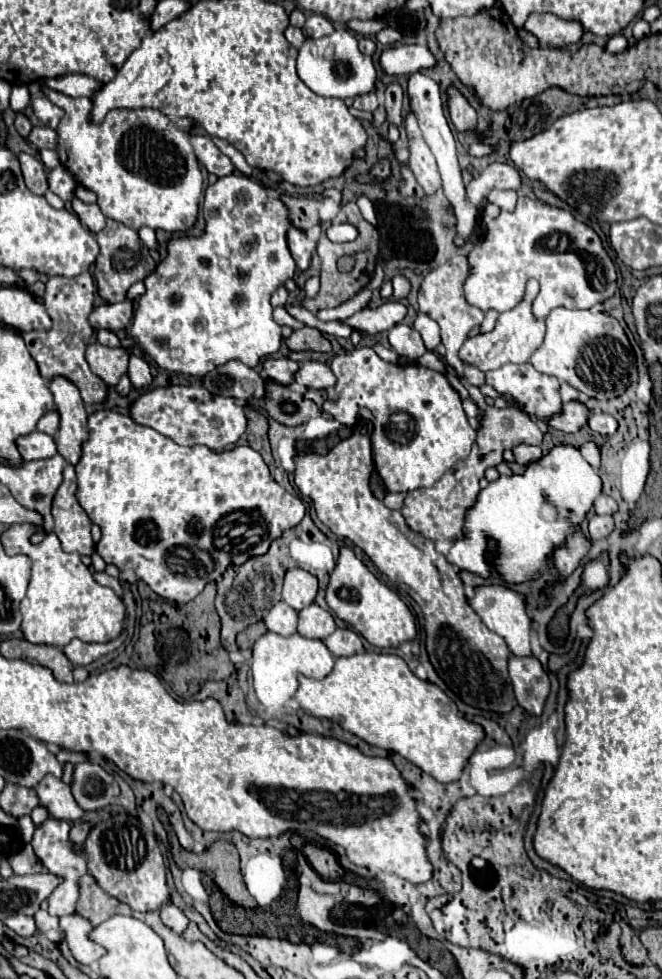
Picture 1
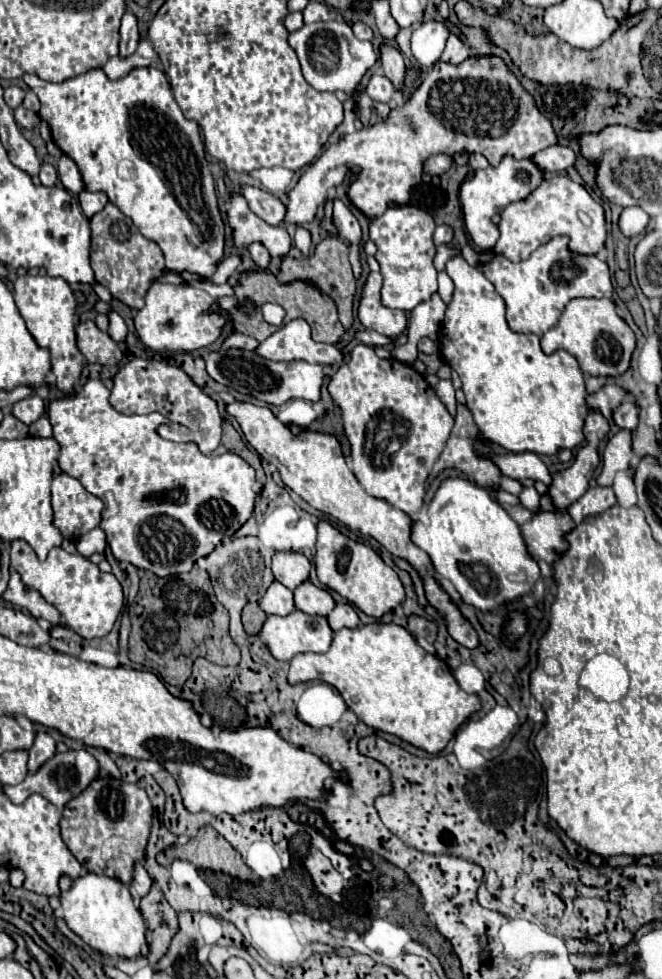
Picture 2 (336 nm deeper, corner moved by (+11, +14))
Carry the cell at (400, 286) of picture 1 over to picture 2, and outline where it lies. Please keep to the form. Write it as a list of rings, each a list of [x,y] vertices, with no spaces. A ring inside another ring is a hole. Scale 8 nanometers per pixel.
[[[437,226],[435,234],[433,234],[433,244],[441,246],[441,244],[447,244],[451,238],[453,238],[451,226]]]

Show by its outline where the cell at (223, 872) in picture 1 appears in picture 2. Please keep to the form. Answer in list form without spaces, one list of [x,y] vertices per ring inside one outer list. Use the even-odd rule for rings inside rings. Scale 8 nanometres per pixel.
[[[203,826],[187,844],[173,844],[163,854],[167,854],[169,860],[189,860],[197,868],[225,872],[239,880],[251,880],[251,870],[243,864],[239,852],[235,852],[233,846],[211,826]]]

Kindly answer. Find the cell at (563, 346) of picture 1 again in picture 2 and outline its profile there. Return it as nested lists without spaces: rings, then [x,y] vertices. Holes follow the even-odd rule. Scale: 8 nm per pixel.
[[[573,298],[565,306],[559,324],[541,336],[541,350],[545,354],[567,350],[577,358],[583,374],[617,378],[629,368],[629,360],[635,350],[635,334],[625,320],[619,318],[609,298]]]

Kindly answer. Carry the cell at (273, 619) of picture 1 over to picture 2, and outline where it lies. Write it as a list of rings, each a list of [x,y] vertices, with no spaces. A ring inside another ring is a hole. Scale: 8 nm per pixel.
[[[273,582],[267,588],[265,596],[259,600],[259,606],[263,608],[263,612],[267,616],[273,616],[273,614],[287,616],[287,614],[291,614],[295,610],[295,606],[293,606],[293,592],[289,588],[285,588],[283,584]]]

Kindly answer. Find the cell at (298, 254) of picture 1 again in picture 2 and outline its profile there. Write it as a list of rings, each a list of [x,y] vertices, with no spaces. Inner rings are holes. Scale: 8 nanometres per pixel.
[[[243,186],[241,194],[249,202],[249,208],[259,218],[263,218],[267,224],[271,224],[271,226],[281,226],[283,224],[287,208],[279,198],[275,198],[273,194],[265,192],[261,188],[255,188],[255,186]]]

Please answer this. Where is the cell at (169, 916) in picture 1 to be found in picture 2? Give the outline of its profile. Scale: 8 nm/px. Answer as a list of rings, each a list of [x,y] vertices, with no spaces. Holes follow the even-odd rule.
[[[137,864],[137,866],[135,866],[135,878],[133,878],[133,884],[131,884],[131,892],[133,892],[137,898],[143,898],[143,896],[149,894],[151,886],[153,886],[153,880],[149,878],[147,870],[145,870],[141,864]]]

